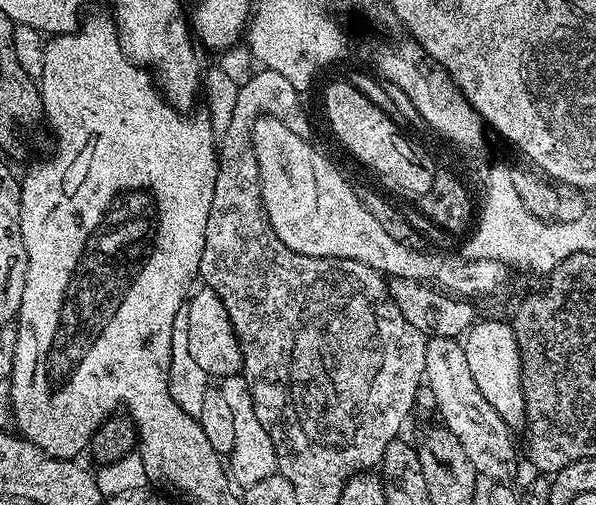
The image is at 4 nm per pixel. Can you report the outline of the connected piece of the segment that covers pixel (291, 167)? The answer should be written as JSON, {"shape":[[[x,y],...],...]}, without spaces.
{"shape":[[[261,117],[253,126],[253,150],[257,156],[265,214],[275,235],[279,235],[279,239],[283,239],[283,243],[291,247],[291,251],[299,251],[299,255],[312,257],[355,259],[359,263],[367,263],[367,267],[371,267],[386,278],[402,277],[424,281],[426,285],[467,299],[485,297],[488,293],[504,287],[510,270],[497,261],[466,261],[460,256],[457,258],[444,257],[441,253],[416,253],[415,250],[405,246],[404,240],[383,231],[375,215],[371,215],[371,211],[363,207],[358,190],[355,191],[349,186],[348,179],[311,142],[312,140],[295,135],[289,130],[286,122],[277,121],[273,117]]]}

